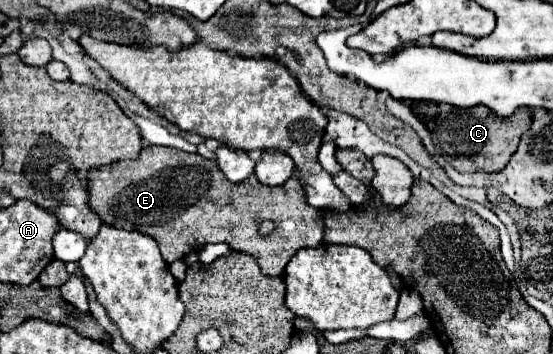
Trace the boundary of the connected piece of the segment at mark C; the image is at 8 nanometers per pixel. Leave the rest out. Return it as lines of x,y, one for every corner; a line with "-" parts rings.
486,106
472,108
454,108
448,114
440,114
436,118
436,128
432,132
432,140
436,152
450,162
458,172
498,172
512,158
518,148
520,136
532,126
532,110
518,108
510,118
502,118
494,114

